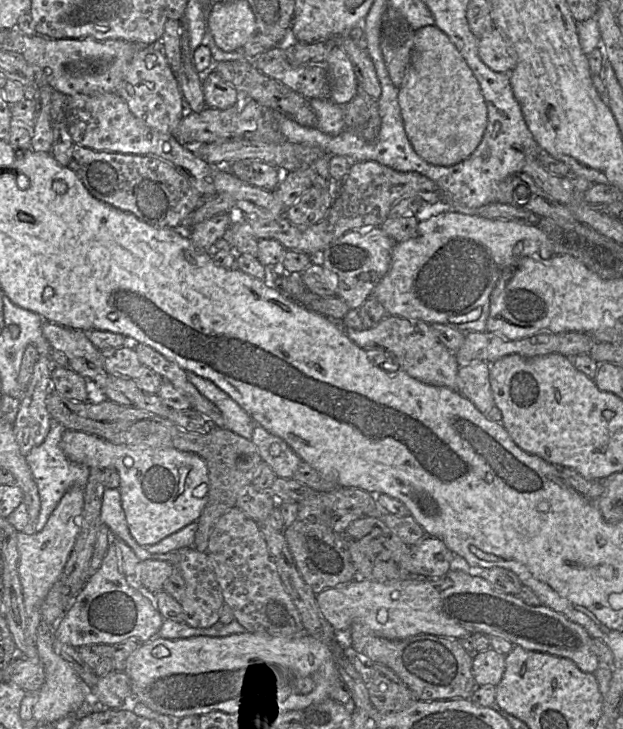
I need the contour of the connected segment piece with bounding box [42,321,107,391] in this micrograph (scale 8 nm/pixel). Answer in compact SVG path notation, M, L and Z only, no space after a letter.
M44 321L42 335L52 349L67 357L68 367L89 381L92 391L104 387L107 373L103 367L100 350L94 347L84 331Z

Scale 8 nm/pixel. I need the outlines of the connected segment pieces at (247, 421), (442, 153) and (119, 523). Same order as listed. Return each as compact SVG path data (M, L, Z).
M187 373L187 379L202 396L219 409L224 428L251 440L257 424L228 394L210 380L193 373Z
M435 24L415 31L410 65L398 90L405 132L421 158L448 167L472 155L488 124L487 106L468 64Z
M106 488L103 491L100 521L109 528L113 538L123 540L131 547L139 561L151 559L175 563L175 553L151 554L134 540L126 522L118 488Z

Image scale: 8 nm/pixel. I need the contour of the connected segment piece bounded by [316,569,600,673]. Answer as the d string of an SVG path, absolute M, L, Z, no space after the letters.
M453 569L438 578L410 578L385 583L357 578L321 591L316 595L316 602L324 619L337 633L346 633L354 623L360 623L367 626L375 636L388 640L401 640L418 634L450 639L485 634L500 636L526 650L569 658L585 673L594 673L600 664L592 649L592 637L583 626L548 606L528 605L516 595L497 591L484 577L474 572Z

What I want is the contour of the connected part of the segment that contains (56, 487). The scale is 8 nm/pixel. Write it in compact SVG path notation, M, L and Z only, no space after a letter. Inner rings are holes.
M52 418L51 427L45 440L39 446L32 448L25 457L37 486L40 498L40 511L35 524L29 525L27 506L24 501L20 503L7 517L8 522L17 532L23 531L26 534L34 534L41 531L63 495L73 486L84 488L87 484L90 469L82 464L69 461L60 447L61 438L65 430L66 428L62 424Z

